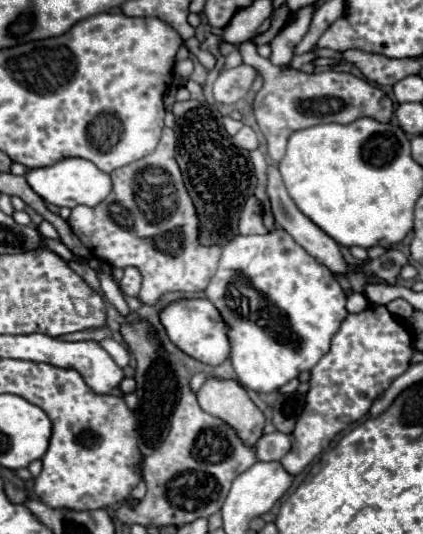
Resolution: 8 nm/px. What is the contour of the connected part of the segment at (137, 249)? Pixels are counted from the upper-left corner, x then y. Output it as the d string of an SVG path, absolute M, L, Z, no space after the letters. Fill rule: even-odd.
M165 127L157 149L145 159L133 161L111 173L113 191L105 201L95 207L77 205L67 219L71 231L79 241L97 257L107 261L111 267L137 267L143 275L143 287L139 299L143 303L155 303L167 291L203 291L217 271L221 247L199 247L197 245L197 215L193 201L183 185L181 169L175 161L175 133Z

